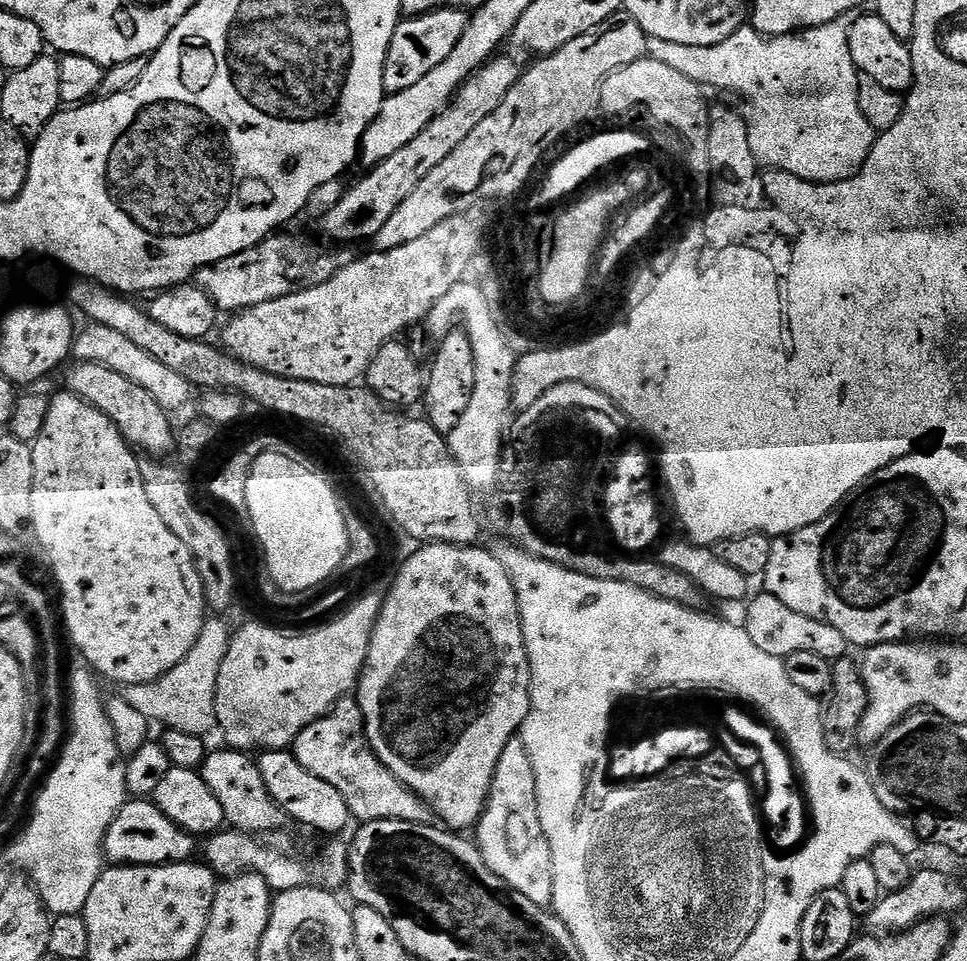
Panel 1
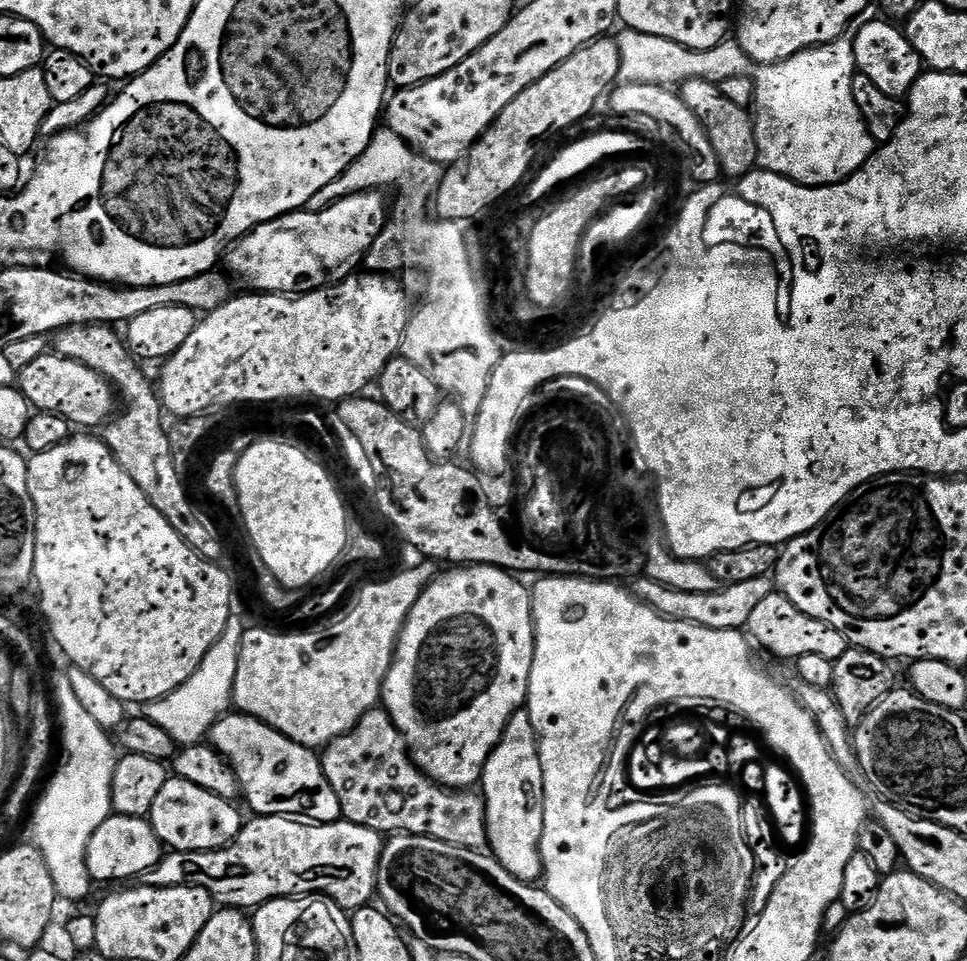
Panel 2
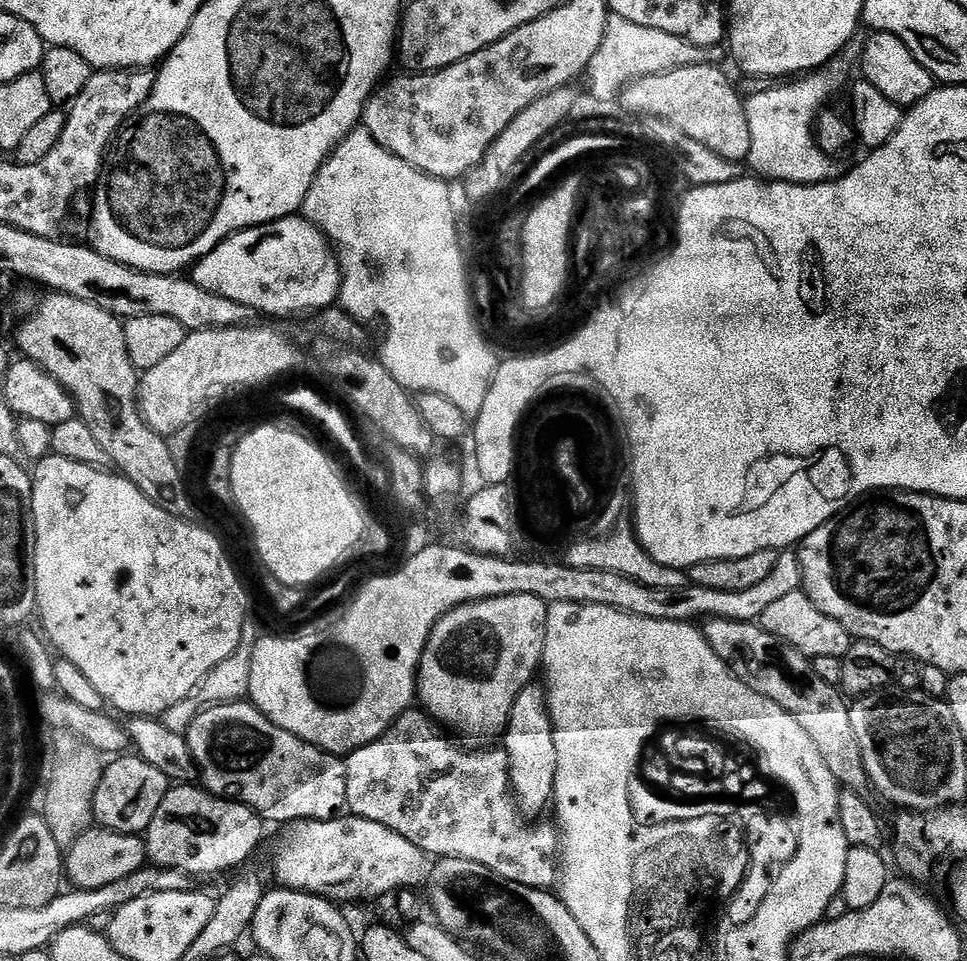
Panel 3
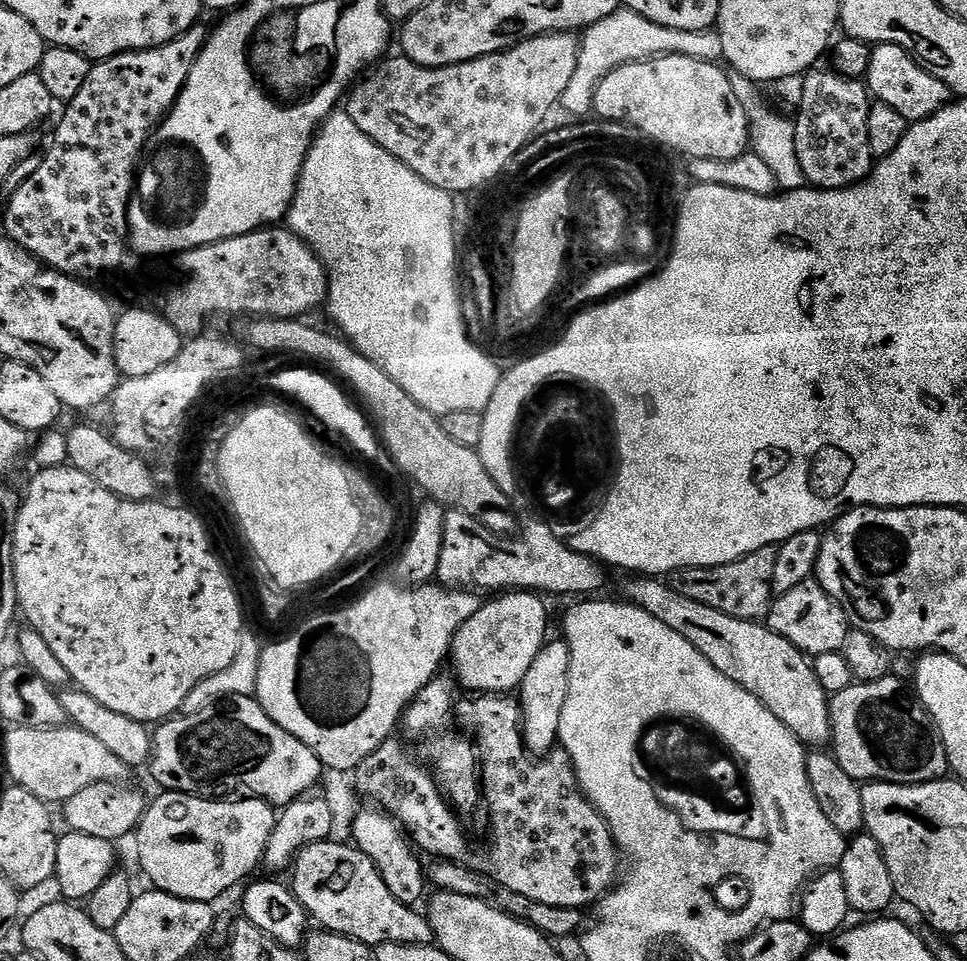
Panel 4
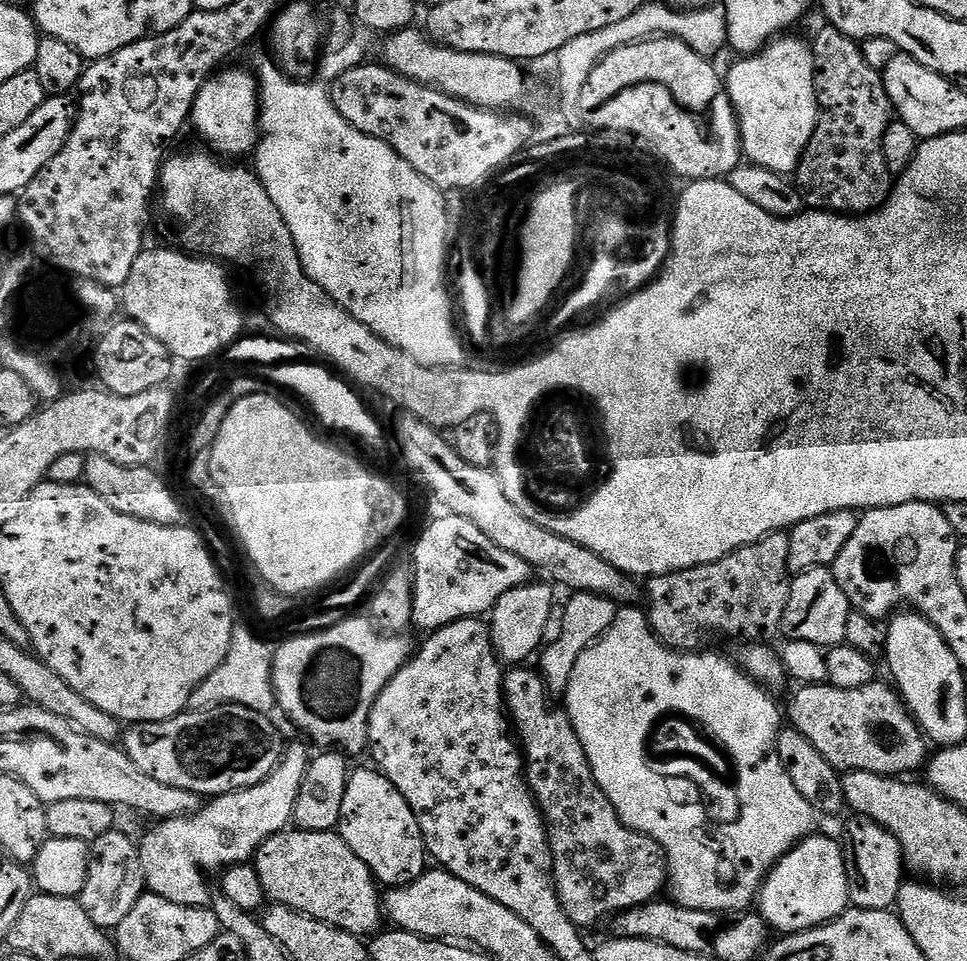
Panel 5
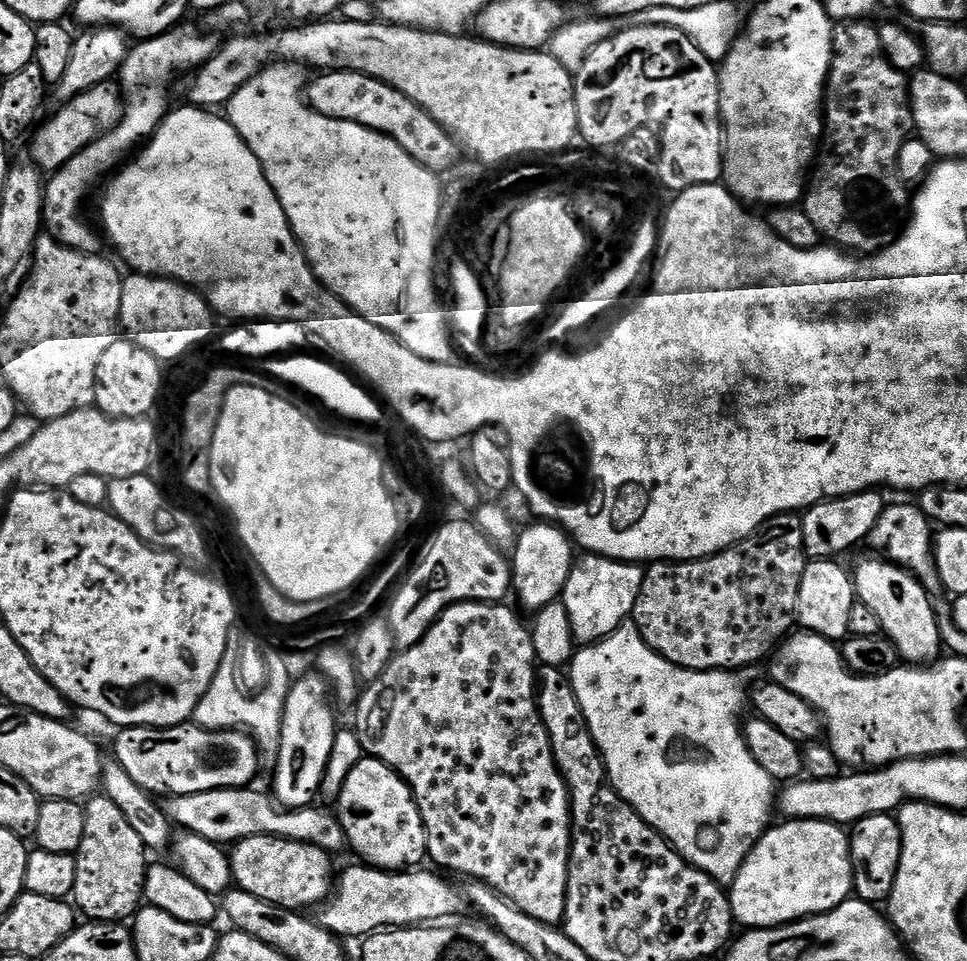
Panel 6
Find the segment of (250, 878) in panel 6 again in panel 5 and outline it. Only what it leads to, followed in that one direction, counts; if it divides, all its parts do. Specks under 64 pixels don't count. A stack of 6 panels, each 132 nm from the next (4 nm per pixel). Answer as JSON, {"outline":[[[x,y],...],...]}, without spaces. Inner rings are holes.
{"outline":[[[339,831],[279,832],[256,852],[254,867],[269,901],[285,904],[295,912],[361,938],[381,931],[380,919],[383,921],[386,913],[382,907],[378,881],[370,866],[366,866],[366,862],[362,862],[362,858],[358,858],[350,846],[346,846]]]}

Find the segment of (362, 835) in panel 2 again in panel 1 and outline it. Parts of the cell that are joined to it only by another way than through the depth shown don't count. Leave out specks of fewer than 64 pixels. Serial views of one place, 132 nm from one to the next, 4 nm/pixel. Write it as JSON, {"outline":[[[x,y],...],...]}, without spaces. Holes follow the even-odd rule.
{"outline":[[[221,830],[205,839],[202,844],[202,860],[217,877],[240,876],[244,872],[254,872],[266,878],[273,893],[294,890],[295,888],[322,888],[340,890],[348,882],[348,844],[336,838],[321,850],[320,856],[312,861],[303,860],[284,848],[275,848],[272,844],[263,844],[263,839],[255,835],[235,830]],[[204,852],[204,856],[203,856]],[[340,888],[340,889],[336,889]]]}

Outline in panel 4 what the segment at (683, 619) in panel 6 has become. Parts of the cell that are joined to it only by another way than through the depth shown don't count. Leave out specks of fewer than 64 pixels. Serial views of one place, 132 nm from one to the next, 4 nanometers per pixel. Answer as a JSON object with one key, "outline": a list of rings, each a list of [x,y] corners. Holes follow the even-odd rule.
{"outline":[[[769,546],[762,550],[754,550],[754,554],[746,554],[734,562],[726,562],[722,566],[694,566],[680,568],[671,573],[672,589],[694,602],[702,602],[714,610],[722,610],[722,614],[730,614],[743,620],[763,621],[768,609],[772,607],[774,593],[774,562],[778,562],[776,548]]]}

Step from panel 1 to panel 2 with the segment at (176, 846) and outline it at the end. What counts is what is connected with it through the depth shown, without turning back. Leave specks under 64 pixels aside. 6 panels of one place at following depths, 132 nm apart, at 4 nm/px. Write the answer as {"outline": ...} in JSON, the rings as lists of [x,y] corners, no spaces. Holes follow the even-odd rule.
{"outline":[[[117,816],[106,818],[98,830],[94,830],[94,838],[90,838],[86,850],[86,866],[93,881],[108,884],[111,880],[132,882],[143,877],[144,873],[159,862],[162,855],[162,845],[158,834],[152,829],[151,823],[143,816]]]}

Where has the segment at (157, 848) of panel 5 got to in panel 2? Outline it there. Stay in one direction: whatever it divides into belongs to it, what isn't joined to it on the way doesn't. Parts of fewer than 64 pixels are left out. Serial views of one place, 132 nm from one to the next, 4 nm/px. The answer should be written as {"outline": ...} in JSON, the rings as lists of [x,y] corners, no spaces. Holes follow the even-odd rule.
{"outline":[[[170,778],[162,786],[150,813],[152,829],[158,834],[161,845],[173,852],[190,850],[218,850],[237,836],[242,827],[240,812],[231,800],[224,800],[218,793],[194,786],[194,782]]]}

